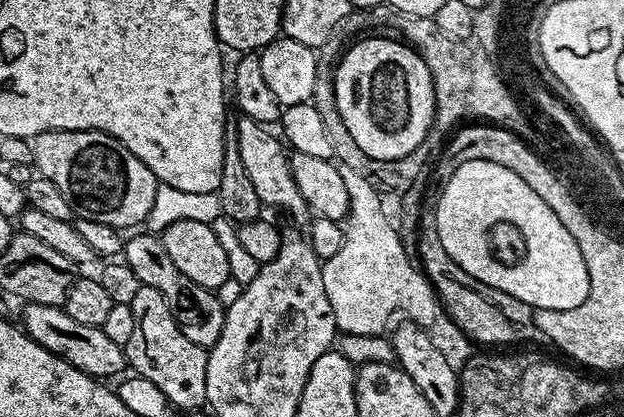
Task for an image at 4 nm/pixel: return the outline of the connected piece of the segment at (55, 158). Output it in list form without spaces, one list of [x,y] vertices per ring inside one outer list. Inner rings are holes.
[[[51,129],[31,138],[30,144],[35,172],[66,187],[68,200],[80,217],[94,219],[94,223],[106,223],[121,231],[147,222],[150,207],[154,207],[158,182],[154,171],[150,171],[150,167],[121,141],[97,129]]]

